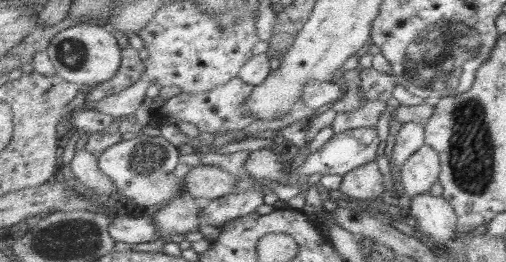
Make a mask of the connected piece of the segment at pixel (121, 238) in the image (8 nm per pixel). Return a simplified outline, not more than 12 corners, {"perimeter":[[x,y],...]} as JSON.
{"perimeter":[[151,214],[117,217],[115,242],[148,244],[161,237]]}

